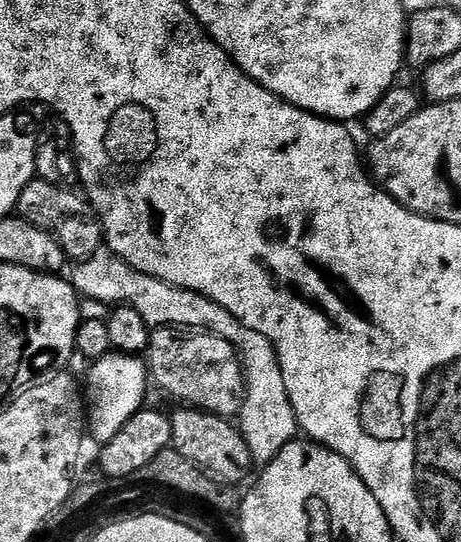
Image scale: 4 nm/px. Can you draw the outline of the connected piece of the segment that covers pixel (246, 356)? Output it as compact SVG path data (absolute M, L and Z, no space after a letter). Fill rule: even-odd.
M96 252L90 258L82 259L76 266L79 267L69 274L69 281L84 299L126 304L146 320L148 327L202 330L216 334L218 338L223 338L235 347L245 379L245 397L241 402L241 417L237 425L242 430L243 438L249 444L249 452L256 463L266 464L273 461L281 448L285 448L285 444L300 433L299 421L295 419L291 401L285 392L281 364L277 360L273 344L265 336L242 326L229 312L225 312L221 304L209 300L204 294L195 290L182 290L159 278L150 278L140 270L132 270L126 262L110 252Z

